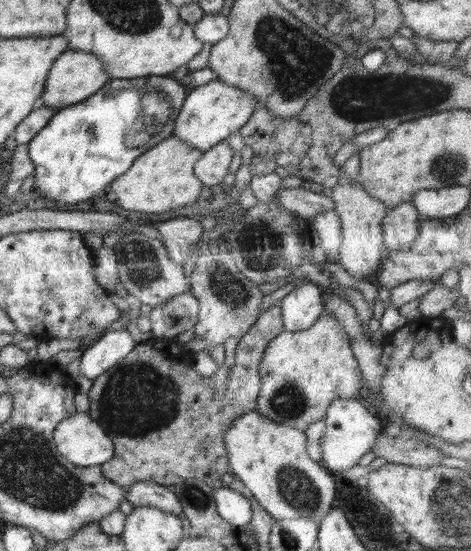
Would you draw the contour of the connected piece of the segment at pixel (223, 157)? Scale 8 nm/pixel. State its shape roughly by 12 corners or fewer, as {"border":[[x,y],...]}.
{"border":[[225,140],[202,152],[195,176],[206,186],[223,183],[233,154]]}

